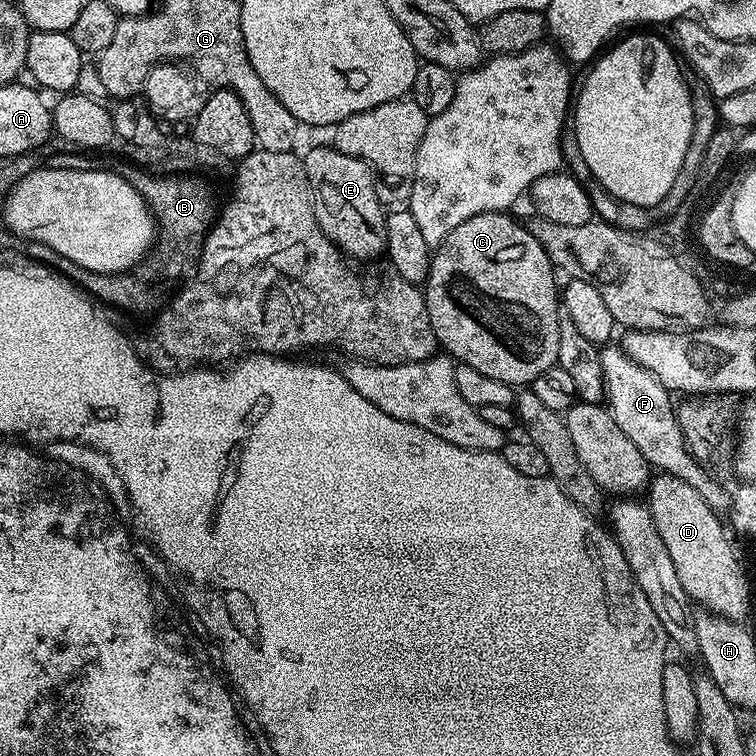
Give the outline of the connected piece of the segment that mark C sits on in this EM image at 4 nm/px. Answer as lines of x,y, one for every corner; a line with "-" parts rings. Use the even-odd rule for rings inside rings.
483,212
474,218
466,218
466,222
462,222
462,226
454,226
454,230
450,230
450,234
446,234
444,241
442,241
442,243
432,252
432,265
428,268
428,279
425,280
422,285
424,301
426,302
426,310
430,314
430,326
436,335
437,345
439,345
439,347
443,349
447,355
451,356
453,361
465,364
466,366
474,366
474,370
478,370
482,374
487,374
489,378
498,378
498,382
506,382
513,386
531,385
532,380
534,378
538,378
538,374
542,374
546,370
557,367
556,359
558,358
558,334
560,333
560,318
562,315
562,296
558,291
558,284
556,288
556,276
558,277
557,269
554,267
552,259
550,259
546,254
544,247
542,247
538,242
538,238
534,238
534,234
530,231
530,229
523,223
519,224
519,222
512,217
512,214
509,214
508,212

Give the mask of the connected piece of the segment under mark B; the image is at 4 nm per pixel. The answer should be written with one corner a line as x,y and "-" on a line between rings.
127,163
115,165
114,171
126,178
126,182
130,182
130,186
134,186
134,190
142,194
142,198
152,209
158,225
154,255
137,264
131,272
122,272
114,276
91,272
77,264
68,264
67,279
101,305
113,304
124,312
137,312
140,316
151,317
159,313
177,289
195,272
204,238
218,215
218,200
216,204
216,196
212,193
211,186
204,181
203,175
157,174
135,163

